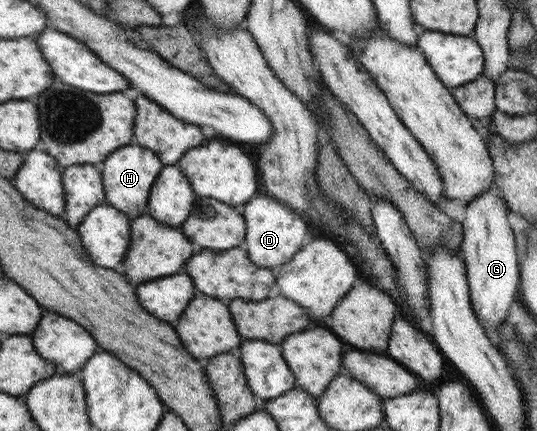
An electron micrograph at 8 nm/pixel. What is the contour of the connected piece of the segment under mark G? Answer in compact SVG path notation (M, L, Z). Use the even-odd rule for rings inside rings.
M491 192L482 193L478 199L467 204L462 222L464 239L458 256L465 262L468 284L471 286L472 308L480 318L481 325L490 335L495 335L507 319L509 307L517 295L519 267L517 267L517 247L515 235L507 223L507 211Z

